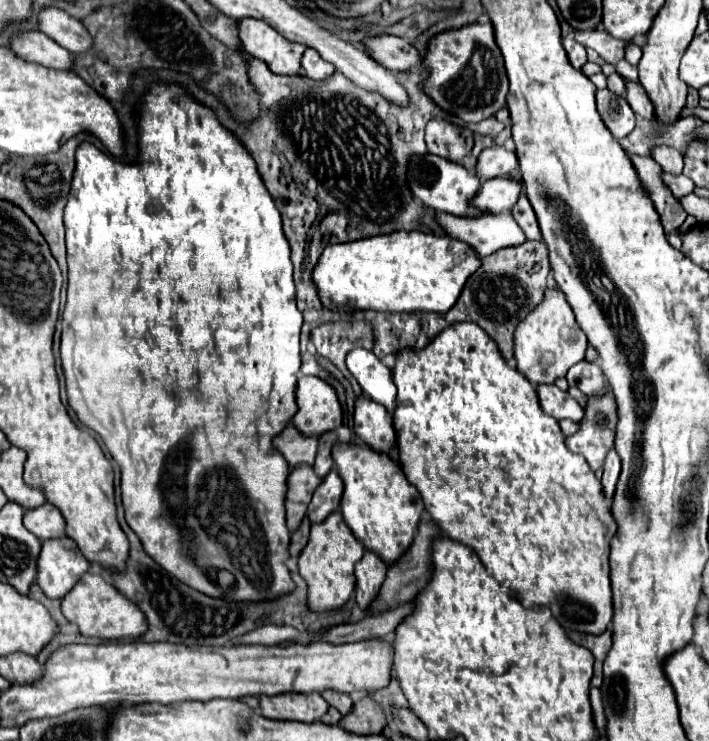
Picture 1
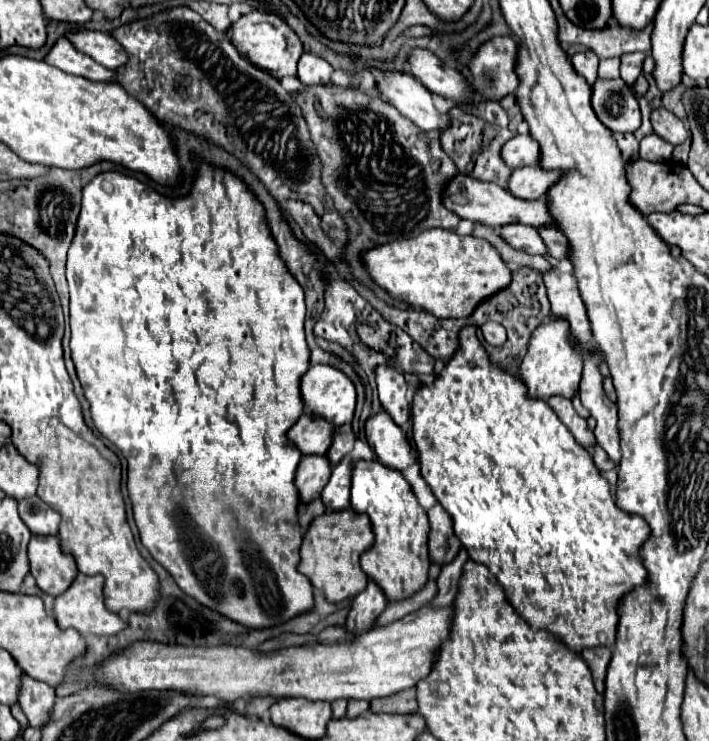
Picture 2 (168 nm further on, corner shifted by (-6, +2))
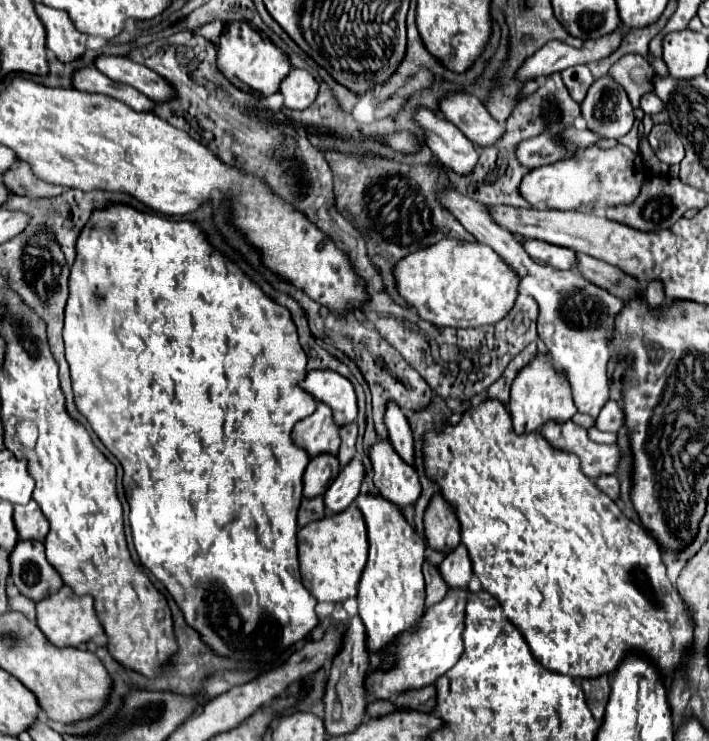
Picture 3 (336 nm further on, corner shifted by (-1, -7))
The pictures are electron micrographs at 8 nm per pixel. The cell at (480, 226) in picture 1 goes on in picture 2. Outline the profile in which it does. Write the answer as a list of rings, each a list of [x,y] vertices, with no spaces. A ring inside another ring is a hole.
[[[510,224],[510,226],[502,226],[500,234],[516,250],[524,250],[528,254],[542,254],[542,256],[548,254],[546,244],[542,242],[542,238],[540,238],[540,234],[534,226],[514,226],[514,224]]]

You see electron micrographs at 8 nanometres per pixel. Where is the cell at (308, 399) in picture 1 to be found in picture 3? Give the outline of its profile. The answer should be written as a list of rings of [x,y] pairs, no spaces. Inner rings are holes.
[[[309,371],[299,387],[307,391],[315,401],[329,405],[333,411],[333,419],[339,427],[349,425],[357,419],[355,389],[351,381],[337,371]]]

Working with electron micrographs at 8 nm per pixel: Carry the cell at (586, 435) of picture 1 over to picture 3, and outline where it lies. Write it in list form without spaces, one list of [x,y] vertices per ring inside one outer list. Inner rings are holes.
[[[599,475],[599,477],[595,479],[595,485],[597,485],[603,493],[607,493],[611,499],[617,499],[617,497],[619,497],[619,481],[617,481],[615,475]]]

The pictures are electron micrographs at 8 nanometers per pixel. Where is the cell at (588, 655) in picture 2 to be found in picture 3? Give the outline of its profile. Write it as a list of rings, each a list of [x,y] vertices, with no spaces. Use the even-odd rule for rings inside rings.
[[[599,675],[595,679],[581,679],[581,687],[585,691],[587,707],[593,711],[593,717],[601,723],[605,713],[605,703],[609,697],[609,675]]]

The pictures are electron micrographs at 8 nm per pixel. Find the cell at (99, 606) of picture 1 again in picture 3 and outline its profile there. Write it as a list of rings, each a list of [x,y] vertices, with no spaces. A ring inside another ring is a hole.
[[[67,585],[57,595],[49,595],[49,599],[43,599],[37,603],[37,625],[45,633],[45,637],[57,647],[65,647],[65,645],[79,647],[83,643],[91,641],[93,637],[105,633],[91,607],[91,597],[89,595],[79,597]]]

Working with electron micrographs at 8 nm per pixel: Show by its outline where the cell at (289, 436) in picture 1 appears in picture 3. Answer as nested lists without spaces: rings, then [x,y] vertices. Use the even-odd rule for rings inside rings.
[[[317,403],[315,413],[301,419],[295,425],[293,443],[297,447],[305,449],[305,453],[309,457],[315,457],[321,453],[335,455],[337,447],[339,447],[337,431],[339,431],[339,427],[333,423],[333,415],[331,415],[329,407],[325,407],[323,403]]]

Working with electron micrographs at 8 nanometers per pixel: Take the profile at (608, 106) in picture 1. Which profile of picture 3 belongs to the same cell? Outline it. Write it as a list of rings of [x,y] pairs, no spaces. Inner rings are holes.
[[[607,75],[595,79],[581,103],[589,131],[603,139],[621,139],[633,127],[633,107],[619,83]]]

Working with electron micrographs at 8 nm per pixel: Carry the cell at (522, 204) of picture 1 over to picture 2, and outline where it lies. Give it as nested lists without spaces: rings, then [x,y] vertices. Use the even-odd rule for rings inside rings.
[[[542,228],[538,230],[542,240],[546,242],[548,246],[548,252],[550,256],[554,256],[556,260],[568,260],[568,242],[566,242],[566,236],[560,232],[560,230],[554,230],[554,228]]]

